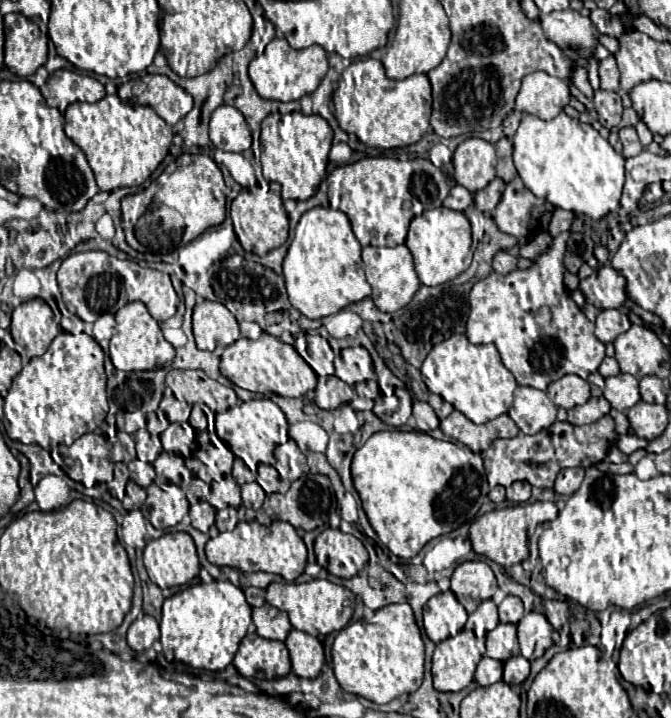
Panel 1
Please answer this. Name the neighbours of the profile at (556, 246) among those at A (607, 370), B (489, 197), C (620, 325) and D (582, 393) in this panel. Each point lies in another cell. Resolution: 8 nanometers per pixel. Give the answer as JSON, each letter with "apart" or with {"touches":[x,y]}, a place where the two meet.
{"A":{"touches":[600,363]},"B":"apart","C":{"touches":[596,336]},"D":{"touches":[566,375]}}

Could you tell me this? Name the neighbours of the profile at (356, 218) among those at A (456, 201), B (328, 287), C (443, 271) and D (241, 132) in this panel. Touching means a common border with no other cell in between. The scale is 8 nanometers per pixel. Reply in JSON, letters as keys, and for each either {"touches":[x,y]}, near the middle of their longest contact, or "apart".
{"A":{"touches":[447,195]},"B":{"touches":[347,219]},"C":{"touches":[416,215]},"D":"apart"}

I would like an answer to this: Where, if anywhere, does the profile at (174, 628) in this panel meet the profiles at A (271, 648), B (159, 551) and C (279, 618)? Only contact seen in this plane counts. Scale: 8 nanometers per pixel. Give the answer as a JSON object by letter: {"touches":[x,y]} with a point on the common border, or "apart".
{"A":{"touches":[239,644]},"B":{"touches":[186,585]},"C":{"touches":[251,617]}}

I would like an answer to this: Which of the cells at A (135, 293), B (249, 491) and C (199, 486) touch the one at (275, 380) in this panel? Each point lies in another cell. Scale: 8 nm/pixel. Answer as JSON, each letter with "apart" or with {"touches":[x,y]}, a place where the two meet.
{"A":"apart","B":"apart","C":"apart"}

